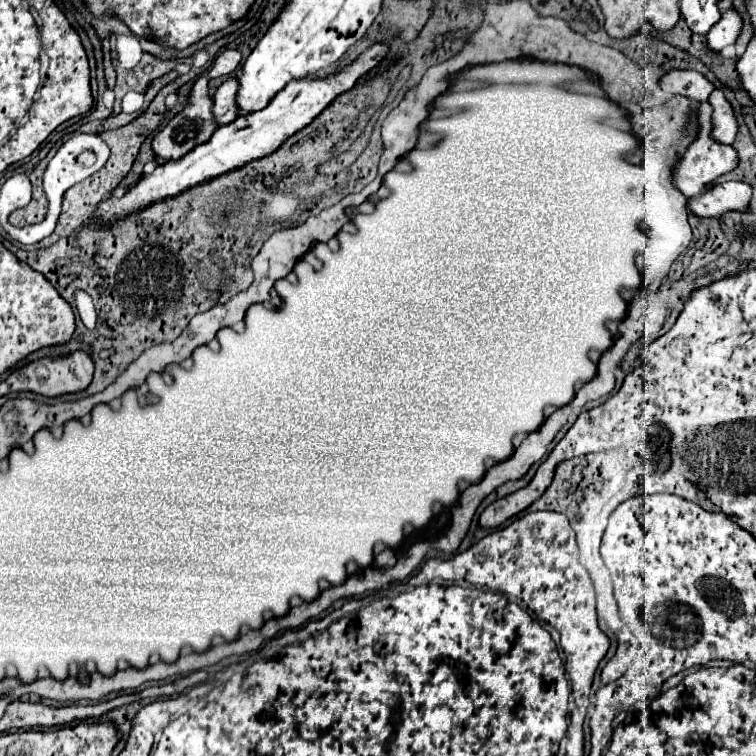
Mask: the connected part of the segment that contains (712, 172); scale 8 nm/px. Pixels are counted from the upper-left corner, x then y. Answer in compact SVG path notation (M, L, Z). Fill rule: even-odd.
M708 102L700 104L700 108L696 110L696 118L698 118L698 124L700 124L698 138L696 138L696 142L690 144L688 152L684 156L680 156L680 160L676 164L676 170L674 170L674 184L686 196L700 196L700 194L704 194L708 190L710 182L714 182L722 174L732 172L738 166L738 162L740 162L740 156L738 156L734 146L720 144L720 142L716 142L712 138L712 128L714 128L712 126L712 104L708 104Z

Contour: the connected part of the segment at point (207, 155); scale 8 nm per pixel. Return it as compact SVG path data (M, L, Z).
M382 44L368 48L354 64L350 64L336 76L328 76L322 80L304 78L300 82L288 84L284 90L280 90L280 94L276 94L276 98L264 110L242 114L234 122L220 126L216 130L216 134L208 142L196 146L196 150L192 150L192 154L186 154L180 160L164 162L152 174L142 176L140 182L132 190L128 190L122 198L102 200L98 206L98 212L96 212L96 220L106 222L106 220L114 220L114 218L124 218L140 208L150 206L152 202L160 202L160 200L178 196L180 192L184 192L190 186L202 184L202 182L212 180L220 174L226 174L234 168L240 168L252 160L272 154L272 150L276 150L288 136L292 136L294 132L304 128L308 122L312 122L312 118L316 118L316 114L320 114L320 110L324 110L324 106L328 106L328 102L332 102L332 98L336 98L336 94L342 94L344 90L352 88L356 84L356 78L360 78L360 74L366 74L368 70L372 70L380 62L380 58L384 58L384 50L386 50L386 46L382 46Z

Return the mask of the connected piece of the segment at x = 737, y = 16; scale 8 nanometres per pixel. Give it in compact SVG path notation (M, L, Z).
M726 8L722 12L722 18L716 22L716 26L712 26L712 30L706 34L708 40L708 48L712 48L714 52L720 52L722 48L730 46L736 42L736 38L742 32L742 14L736 12L736 8Z

